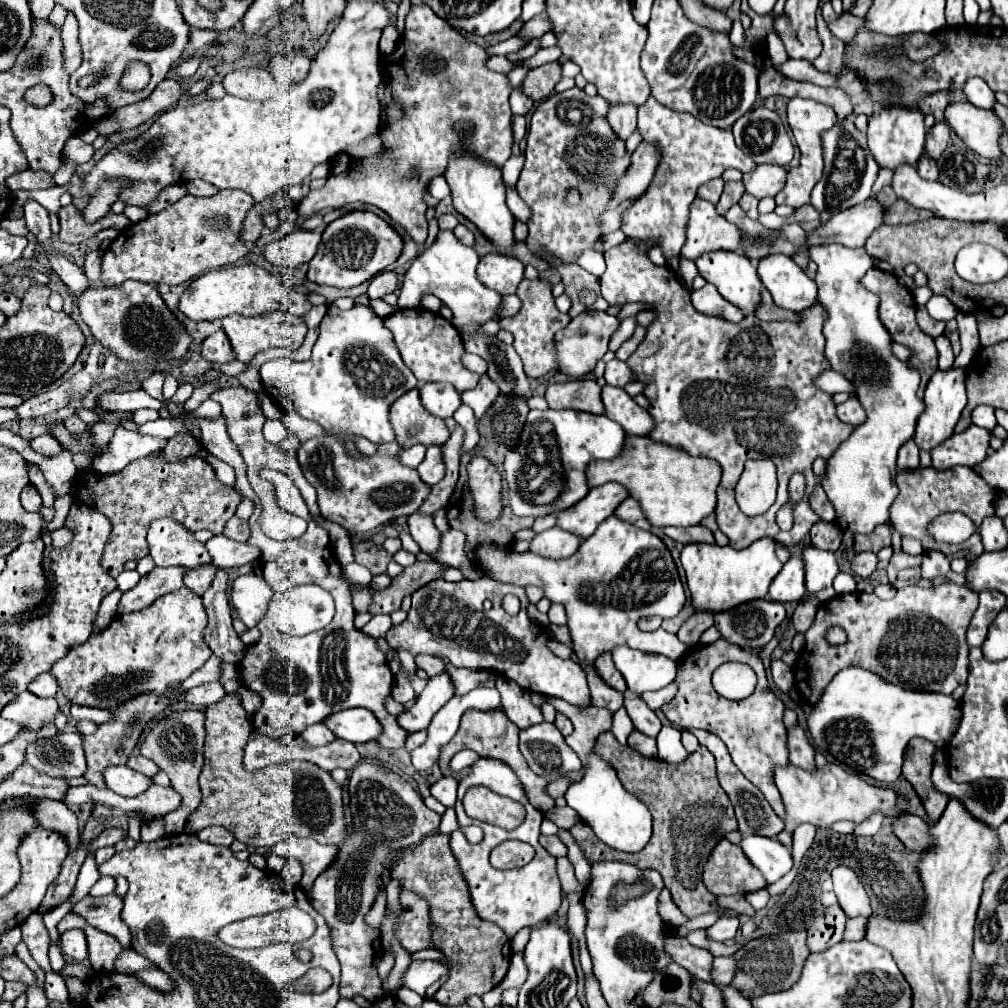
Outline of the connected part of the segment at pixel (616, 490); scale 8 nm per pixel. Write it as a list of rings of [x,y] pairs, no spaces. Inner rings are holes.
[[[606,483],[594,487],[578,505],[560,511],[556,525],[578,535],[580,539],[588,539],[596,531],[596,527],[604,519],[608,519],[626,497],[628,491],[620,483]]]

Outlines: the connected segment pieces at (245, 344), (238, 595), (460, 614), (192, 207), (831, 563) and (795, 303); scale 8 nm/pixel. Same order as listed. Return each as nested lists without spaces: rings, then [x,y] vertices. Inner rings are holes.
[[[270,311],[266,315],[228,315],[222,319],[222,327],[232,343],[232,349],[236,353],[236,359],[242,363],[248,363],[258,351],[266,351],[272,347],[300,347],[306,337],[306,323],[300,317],[294,317],[286,311]]]
[[[254,573],[234,579],[230,601],[246,627],[256,627],[260,623],[260,619],[266,615],[268,599],[272,599],[272,593],[274,591],[264,581],[264,577],[256,577]]]
[[[486,575],[476,581],[466,579],[460,583],[438,579],[426,587],[420,587],[412,595],[412,609],[408,619],[402,625],[392,627],[386,635],[386,641],[394,649],[400,645],[412,651],[412,655],[446,655],[454,667],[494,671],[516,681],[526,691],[564,699],[576,707],[588,707],[592,697],[586,685],[586,673],[576,661],[564,661],[548,649],[548,633],[528,619],[526,607],[528,599],[522,587],[500,583]],[[506,593],[520,597],[520,613],[514,617],[510,617],[500,605]],[[486,599],[494,599],[490,617],[484,615],[482,609]]]
[[[222,189],[214,197],[186,195],[172,203],[172,207],[148,215],[144,221],[120,231],[104,253],[100,283],[118,285],[126,279],[136,279],[150,285],[180,285],[210,269],[228,267],[248,253],[248,245],[238,239],[238,231],[242,229],[242,219],[252,207],[254,199],[240,189]],[[214,217],[224,217],[224,227],[212,229],[208,221]]]
[[[810,545],[802,551],[802,557],[804,557],[804,571],[806,571],[806,589],[810,593],[816,593],[824,587],[832,587],[834,575],[840,573],[834,553]]]
[[[766,255],[760,259],[758,277],[782,309],[804,311],[816,301],[816,283],[786,255]]]

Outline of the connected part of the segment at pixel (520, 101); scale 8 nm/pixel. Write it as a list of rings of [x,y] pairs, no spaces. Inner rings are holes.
[[[518,85],[518,87],[514,87],[514,91],[512,91],[512,95],[510,95],[510,107],[512,107],[512,113],[514,113],[514,115],[526,115],[526,113],[534,107],[534,101],[530,101],[530,99],[524,95],[522,87]]]

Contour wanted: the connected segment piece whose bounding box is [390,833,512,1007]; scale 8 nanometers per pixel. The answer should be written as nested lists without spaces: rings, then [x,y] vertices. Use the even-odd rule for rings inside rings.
[[[432,833],[424,837],[416,847],[402,849],[396,863],[390,865],[390,879],[400,879],[402,889],[408,889],[430,905],[430,927],[432,927],[432,947],[442,951],[448,959],[448,981],[434,993],[434,1001],[446,1007],[464,1005],[470,995],[484,995],[494,989],[506,975],[510,963],[510,939],[504,931],[478,919],[474,905],[470,903],[470,893],[466,881],[462,879],[456,859],[450,851],[450,837],[442,833]]]

